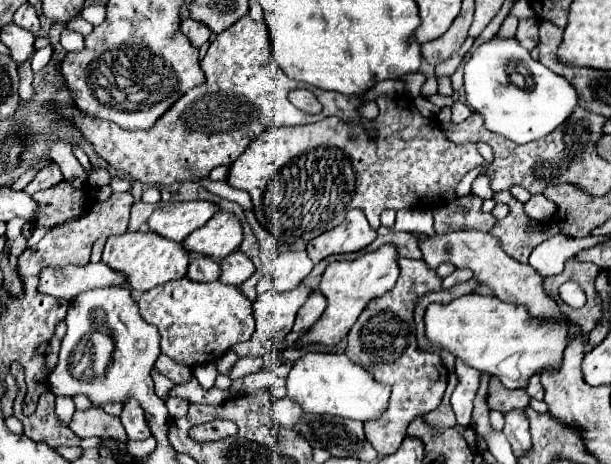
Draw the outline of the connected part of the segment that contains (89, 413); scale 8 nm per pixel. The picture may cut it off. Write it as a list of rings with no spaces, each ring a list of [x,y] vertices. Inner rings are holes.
[[[93,406],[85,412],[77,410],[69,428],[79,436],[79,438],[91,438],[91,436],[101,436],[101,438],[113,438],[119,442],[127,442],[125,428],[119,418],[105,414],[99,406]]]

